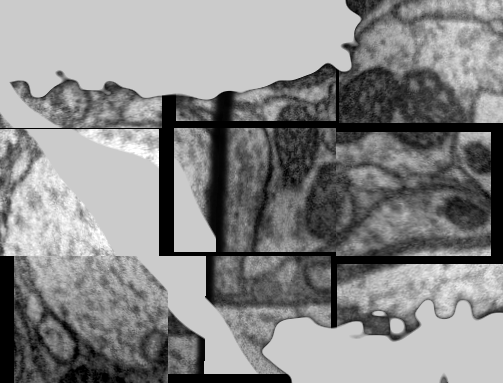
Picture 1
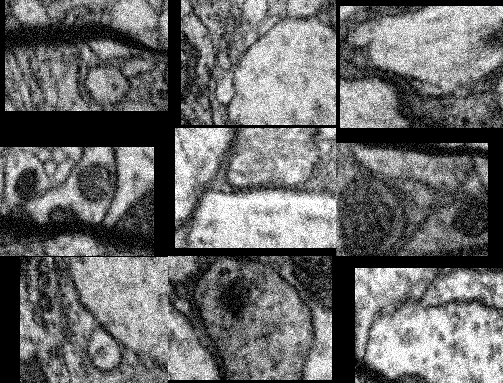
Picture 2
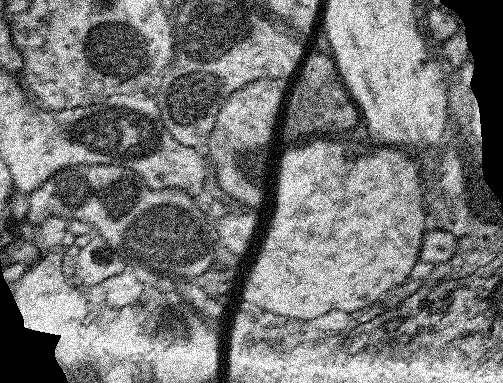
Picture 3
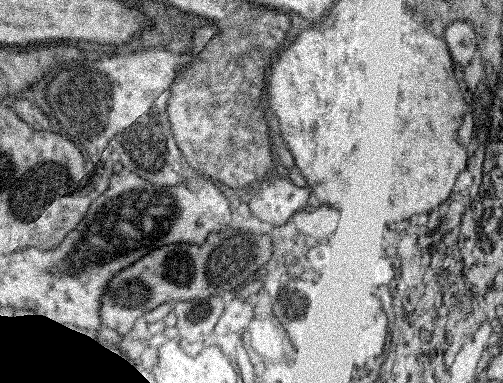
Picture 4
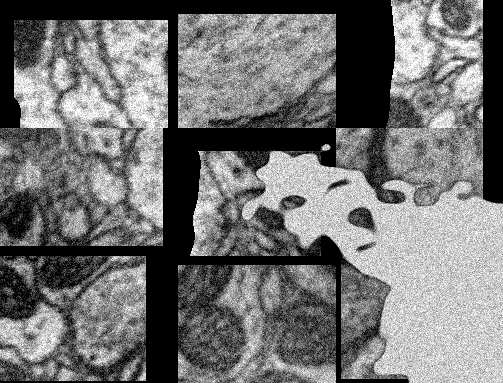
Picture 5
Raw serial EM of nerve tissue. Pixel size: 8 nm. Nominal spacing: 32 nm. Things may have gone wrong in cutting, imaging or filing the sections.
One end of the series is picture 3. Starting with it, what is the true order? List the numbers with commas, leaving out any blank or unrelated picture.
3, 2, 4, 5, 1

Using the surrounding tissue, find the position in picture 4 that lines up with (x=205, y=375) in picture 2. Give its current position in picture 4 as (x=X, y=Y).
(x=283, y=91)

